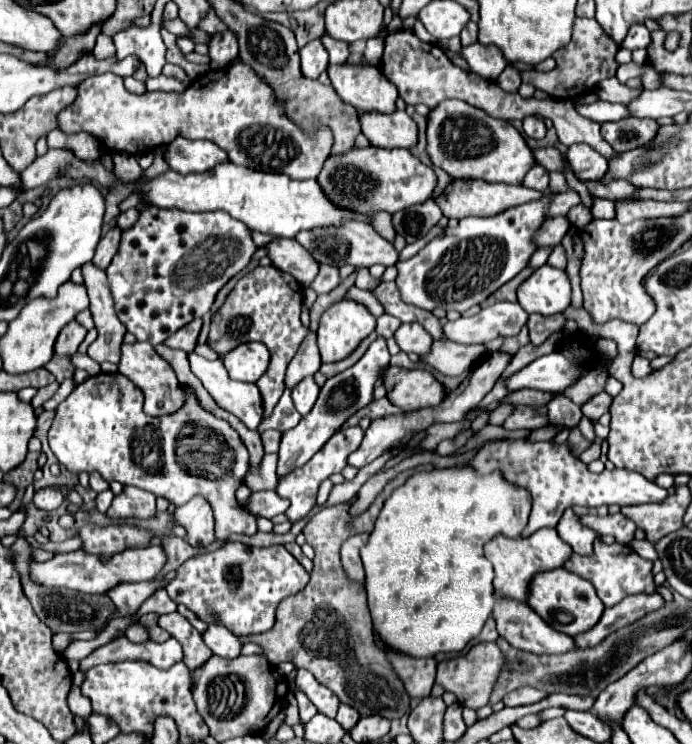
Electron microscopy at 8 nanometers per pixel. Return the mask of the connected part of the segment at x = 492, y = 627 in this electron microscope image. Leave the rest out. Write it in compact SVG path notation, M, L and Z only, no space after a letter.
M488 618L488 622L484 624L480 636L476 638L476 642L494 642L498 639L498 632L496 632L496 624L492 618Z

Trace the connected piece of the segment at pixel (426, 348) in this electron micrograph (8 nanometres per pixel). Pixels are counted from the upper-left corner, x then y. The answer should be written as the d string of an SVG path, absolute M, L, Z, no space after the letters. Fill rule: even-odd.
M402 324L398 328L398 332L396 332L396 342L406 354L414 352L414 354L420 356L420 354L430 352L430 346L432 346L434 340L426 330L422 330L422 326L418 326L418 324Z

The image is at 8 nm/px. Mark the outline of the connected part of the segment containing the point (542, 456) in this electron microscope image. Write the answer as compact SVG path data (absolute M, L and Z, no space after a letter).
M502 438L502 440L492 440L488 444L484 444L470 460L468 464L462 466L470 466L476 470L500 470L502 476L506 476L506 482L520 486L524 490L530 492L532 498L532 510L530 510L530 518L526 528L522 530L522 536L530 536L540 528L554 528L558 524L558 520L562 518L562 512L570 506L610 506L610 504L620 504L620 506L630 506L630 504L650 504L650 502L662 502L662 498L668 496L668 492L664 488L660 488L656 482L648 482L642 474L638 472L630 472L630 470L604 470L600 474L594 474L586 468L584 462L580 462L578 458L572 456L572 452L568 450L566 444L556 444L556 442L530 442L526 438Z

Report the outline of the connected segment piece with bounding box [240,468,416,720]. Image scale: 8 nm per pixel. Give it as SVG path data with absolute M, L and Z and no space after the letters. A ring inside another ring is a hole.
M414 470L400 474L376 496L370 508L358 516L350 514L350 504L342 502L336 506L326 506L314 514L302 534L306 542L314 548L314 568L310 572L310 582L290 598L284 598L276 612L276 624L266 634L240 638L242 642L256 642L264 648L264 654L272 666L280 662L292 662L296 668L306 668L314 678L328 686L342 704L348 704L360 712L360 716L384 716L388 720L400 718L410 712L410 696L402 686L402 680L390 666L386 652L376 646L372 634L372 620L366 608L366 590L358 582L350 582L340 562L340 546L354 534L372 532L374 520L382 510L386 498L402 486Z

